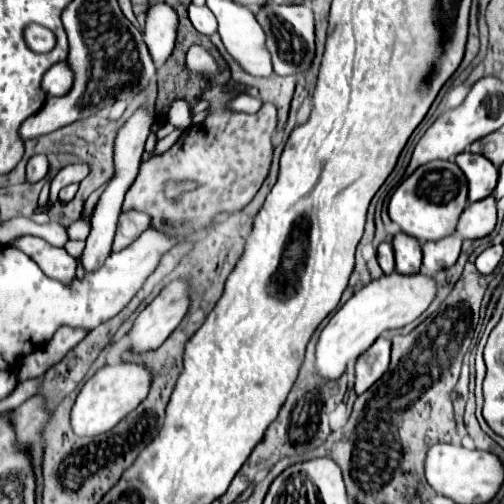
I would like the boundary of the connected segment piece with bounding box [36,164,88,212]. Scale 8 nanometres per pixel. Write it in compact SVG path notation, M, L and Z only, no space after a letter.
M72 164L72 166L66 166L62 168L54 178L52 178L52 186L50 186L50 200L46 204L46 210L44 208L36 208L36 212L48 212L54 202L58 200L58 192L60 188L72 184L72 182L80 182L84 176L88 176L88 164Z

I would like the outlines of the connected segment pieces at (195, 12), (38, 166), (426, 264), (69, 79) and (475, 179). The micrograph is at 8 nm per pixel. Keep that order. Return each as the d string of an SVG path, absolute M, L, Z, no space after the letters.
M190 6L190 20L194 24L194 28L204 34L204 36L212 36L216 32L216 18L212 16L212 12L204 6L204 8L198 8L198 6Z
M44 154L32 156L26 166L26 182L30 182L30 184L40 182L46 174L48 174L48 158Z
M458 234L422 244L422 254L424 254L422 270L426 274L436 274L442 268L450 268L458 260L460 246L462 246L462 238Z
M58 62L52 66L52 70L46 72L42 80L42 88L48 96L64 96L72 88L72 82L74 82L74 74L68 68L68 64Z
M466 150L458 154L456 164L468 178L468 202L478 202L492 194L498 182L498 168L488 158Z

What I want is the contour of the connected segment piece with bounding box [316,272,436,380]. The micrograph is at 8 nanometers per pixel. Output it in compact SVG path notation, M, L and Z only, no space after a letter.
M398 272L384 274L378 280L372 280L368 286L358 290L328 322L322 330L316 346L316 370L326 380L336 380L346 370L348 362L356 360L370 344L384 332L392 328L402 328L414 322L426 312L426 308L436 298L436 280L422 272L404 276Z

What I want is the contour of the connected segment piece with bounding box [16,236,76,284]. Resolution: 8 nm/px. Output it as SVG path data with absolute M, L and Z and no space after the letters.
M22 236L18 238L16 244L52 280L60 280L62 284L72 284L72 280L76 278L76 260L64 248L56 248L36 236Z

